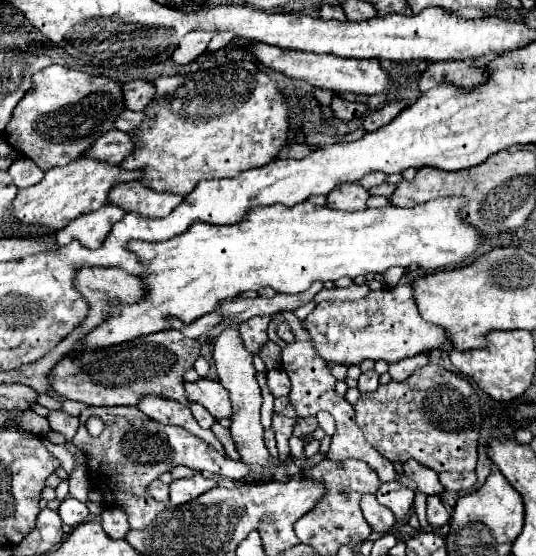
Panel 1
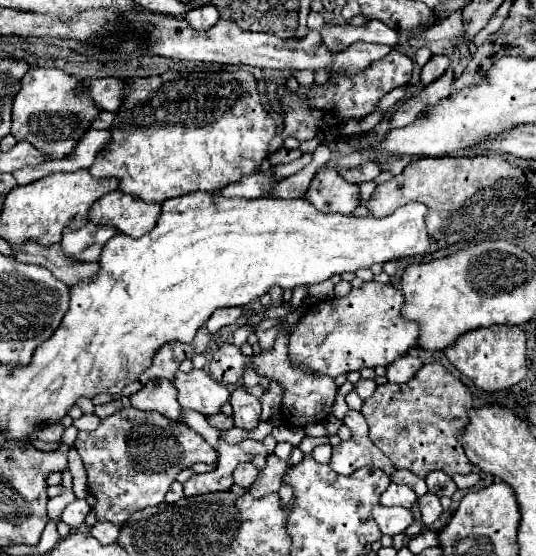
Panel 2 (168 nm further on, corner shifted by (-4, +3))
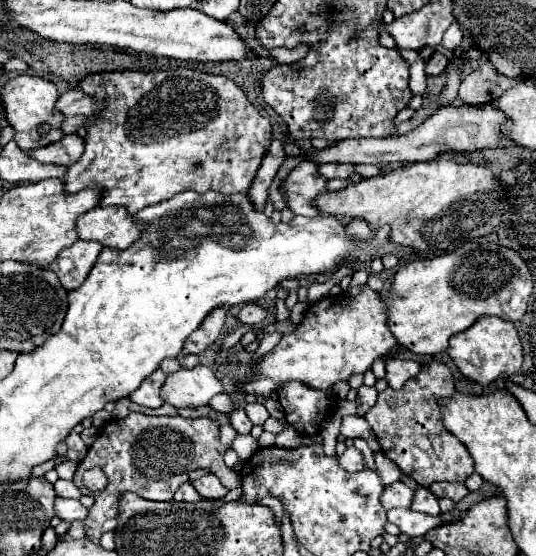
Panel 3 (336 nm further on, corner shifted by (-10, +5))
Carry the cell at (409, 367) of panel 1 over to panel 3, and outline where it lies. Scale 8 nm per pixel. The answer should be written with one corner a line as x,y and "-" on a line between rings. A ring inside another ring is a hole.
387,359
387,383
393,389
401,389
403,383
411,377
415,377
421,371
421,365
417,361
409,359

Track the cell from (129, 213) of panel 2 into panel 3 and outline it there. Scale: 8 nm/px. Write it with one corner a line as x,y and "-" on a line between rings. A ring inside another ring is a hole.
95,207
77,221
81,239
99,241
113,249
127,249
135,243
141,237
141,227
143,223
125,207

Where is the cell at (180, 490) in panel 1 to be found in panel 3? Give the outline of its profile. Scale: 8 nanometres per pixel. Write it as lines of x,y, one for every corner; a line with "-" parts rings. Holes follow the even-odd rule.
207,473
201,479
193,481
193,487
205,499
221,499
221,497
225,497
229,493
229,489
221,483
221,479
215,473

